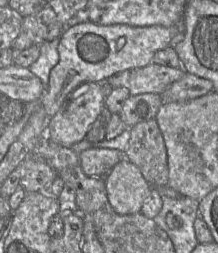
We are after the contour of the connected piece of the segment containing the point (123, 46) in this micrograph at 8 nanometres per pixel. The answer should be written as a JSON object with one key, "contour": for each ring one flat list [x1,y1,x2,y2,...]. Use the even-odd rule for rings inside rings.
{"contour":[[183,18,172,27,159,25,130,26,127,24,97,25,91,21,67,27,59,38,59,62,49,75,48,88,41,104,53,117,68,97,82,84,99,82,124,70,144,67,152,62,154,54,170,45,171,39,184,32]]}

